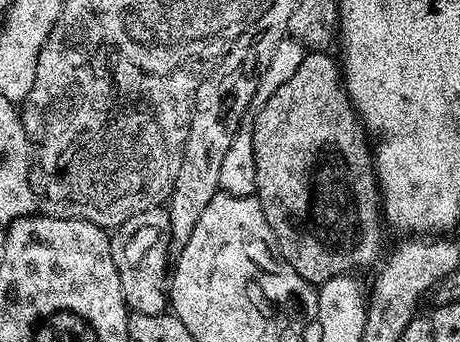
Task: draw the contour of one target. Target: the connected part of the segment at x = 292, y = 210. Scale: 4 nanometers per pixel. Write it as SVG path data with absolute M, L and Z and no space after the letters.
M308 52L302 58L302 66L298 66L298 71L282 86L278 86L274 98L266 102L256 114L254 122L254 170L256 171L256 199L262 206L262 214L266 214L266 222L270 222L270 230L276 235L276 246L280 257L306 282L313 286L325 284L330 278L355 273L355 268L364 268L367 264L372 264L376 260L376 255L380 252L380 224L382 225L382 193L378 187L376 170L374 167L374 152L370 147L369 137L362 127L352 101L348 99L348 92L344 89L342 79L342 68L339 63L331 60L328 52Z

